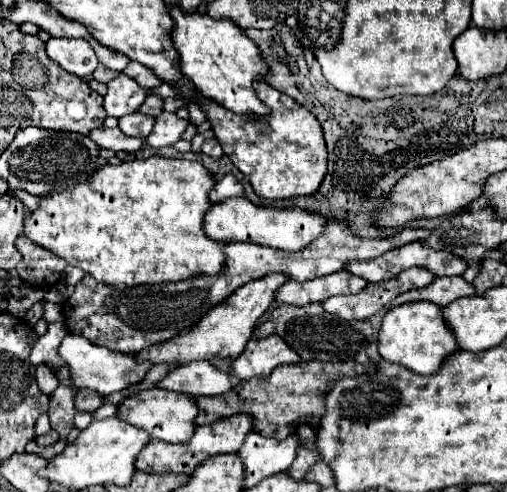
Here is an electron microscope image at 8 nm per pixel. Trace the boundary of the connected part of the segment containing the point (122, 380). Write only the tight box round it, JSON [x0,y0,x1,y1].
[59,333,153,395]

